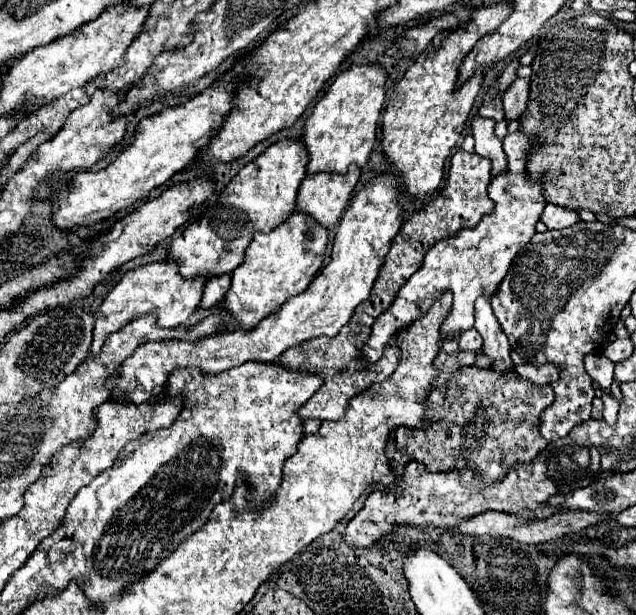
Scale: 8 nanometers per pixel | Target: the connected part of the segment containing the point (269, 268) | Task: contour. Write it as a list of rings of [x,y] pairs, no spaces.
[[[299,210],[269,234],[257,232],[247,248],[243,264],[233,272],[231,290],[225,296],[225,308],[233,316],[235,324],[251,330],[265,316],[277,312],[291,296],[305,292],[323,264],[327,242],[327,230],[309,214]]]

